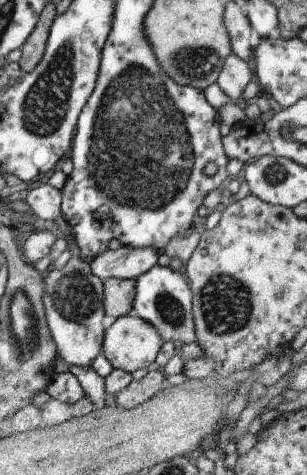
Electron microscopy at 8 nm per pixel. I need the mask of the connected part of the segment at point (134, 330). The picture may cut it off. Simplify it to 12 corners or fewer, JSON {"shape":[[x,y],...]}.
{"shape":[[131,313],[103,332],[101,353],[113,368],[151,365],[163,341]]}

